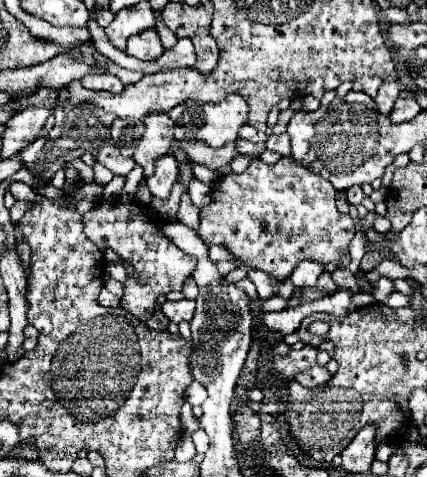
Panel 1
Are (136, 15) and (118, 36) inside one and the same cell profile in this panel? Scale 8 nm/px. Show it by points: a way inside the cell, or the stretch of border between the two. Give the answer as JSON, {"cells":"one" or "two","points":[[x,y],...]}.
{"cells":"one","points":[[124,26]]}

